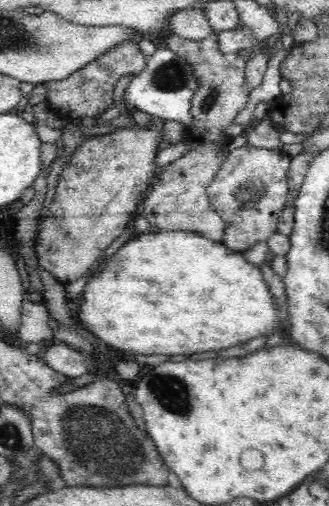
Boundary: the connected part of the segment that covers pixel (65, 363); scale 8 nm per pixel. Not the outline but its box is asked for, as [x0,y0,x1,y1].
[44,343,88,379]

